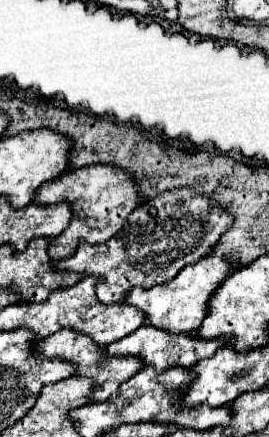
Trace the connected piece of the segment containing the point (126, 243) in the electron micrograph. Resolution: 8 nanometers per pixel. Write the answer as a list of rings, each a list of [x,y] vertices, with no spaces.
[[[173,189],[151,199],[151,203],[137,207],[129,215],[121,233],[105,245],[81,243],[73,257],[57,261],[54,265],[60,271],[95,275],[97,299],[105,305],[113,305],[121,303],[129,289],[151,289],[153,285],[173,279],[185,265],[197,263],[209,253],[211,245],[219,241],[229,225],[231,215],[227,215],[211,199],[197,195],[191,189]]]

